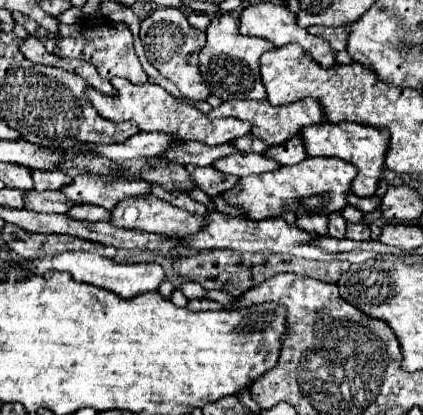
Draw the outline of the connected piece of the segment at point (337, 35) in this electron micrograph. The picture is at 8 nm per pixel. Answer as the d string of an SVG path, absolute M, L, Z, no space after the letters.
M311 26L308 27L308 32L310 32L310 34L314 34L314 36L324 38L324 40L330 44L330 48L332 48L334 52L338 52L338 50L344 50L344 48L346 48L346 36L348 36L346 26L340 26L340 28Z

